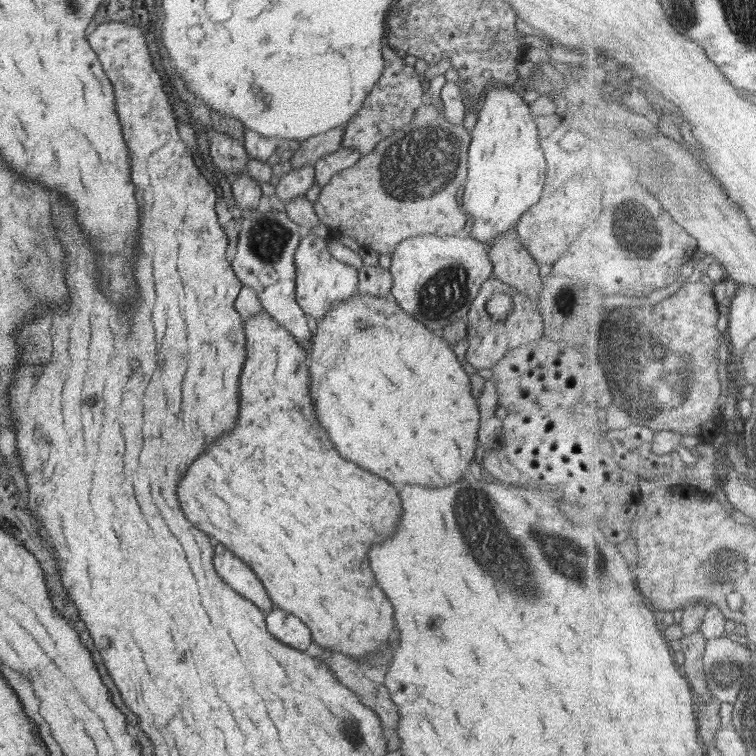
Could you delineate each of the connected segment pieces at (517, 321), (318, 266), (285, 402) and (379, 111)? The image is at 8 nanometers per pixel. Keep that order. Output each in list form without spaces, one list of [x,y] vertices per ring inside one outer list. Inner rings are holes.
[[[497,280],[492,281],[492,283],[483,282],[464,320],[467,323],[469,343],[465,359],[477,371],[481,369],[491,370],[499,360],[503,359],[508,349],[528,346],[530,342],[543,334],[544,328],[543,317],[539,312],[539,308],[534,306],[534,302],[528,300],[524,293],[519,293],[518,289],[506,286],[506,284],[502,285]],[[498,289],[508,293],[512,298],[512,304],[514,304],[514,309],[510,311],[510,315],[506,319],[502,319],[502,321],[494,321],[486,312],[486,304],[488,304],[490,296]]]
[[[314,234],[301,238],[295,252],[295,265],[296,301],[312,322],[319,321],[334,303],[346,302],[354,292],[357,292],[357,268],[344,264],[332,256],[327,239]]]
[[[266,312],[258,313],[251,316],[244,322],[245,337],[247,343],[245,349],[246,362],[242,367],[242,376],[240,376],[240,416],[236,418],[236,426],[232,428],[232,432],[220,436],[212,446],[208,446],[188,468],[186,476],[180,480],[176,494],[178,494],[178,502],[180,508],[184,510],[186,518],[202,532],[210,534],[212,538],[216,538],[220,544],[228,546],[238,558],[242,558],[260,578],[268,596],[271,598],[274,606],[281,608],[300,620],[310,629],[311,637],[318,646],[332,650],[342,650],[344,654],[350,654],[356,658],[356,662],[362,664],[364,654],[376,652],[382,644],[382,640],[388,640],[388,634],[394,628],[394,620],[392,620],[392,604],[388,602],[388,598],[382,594],[382,590],[378,588],[372,570],[368,566],[368,548],[376,542],[382,542],[382,538],[388,538],[394,534],[396,530],[396,522],[400,518],[400,496],[396,496],[396,488],[386,482],[384,478],[380,480],[378,476],[362,470],[360,466],[356,466],[354,462],[346,462],[334,448],[334,444],[328,440],[326,430],[320,426],[317,416],[314,416],[312,410],[312,400],[308,398],[309,390],[309,367],[306,365],[305,346],[300,344],[289,332],[280,327],[276,321]],[[344,570],[354,570],[348,574],[356,574],[356,578],[364,578],[364,580],[332,580],[332,578],[346,578],[342,574],[346,574]]]
[[[384,44],[381,48],[384,59],[384,70],[380,75],[376,86],[364,99],[358,112],[344,126],[342,145],[348,148],[358,149],[362,155],[368,154],[377,142],[386,138],[390,133],[400,127],[406,126],[412,118],[416,108],[424,102],[424,90],[420,83],[422,77],[416,73],[414,66],[405,65],[403,58],[396,55],[396,49]]]

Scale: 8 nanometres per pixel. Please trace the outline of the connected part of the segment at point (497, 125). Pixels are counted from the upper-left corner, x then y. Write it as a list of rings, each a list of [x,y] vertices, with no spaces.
[[[490,87],[479,104],[476,126],[472,128],[471,141],[468,151],[468,182],[462,199],[464,214],[474,220],[472,236],[481,242],[486,250],[491,245],[491,240],[515,226],[514,222],[520,220],[520,216],[538,202],[540,192],[544,188],[546,178],[546,160],[542,156],[542,148],[538,146],[538,130],[534,116],[530,113],[529,104],[520,94],[510,87]]]

